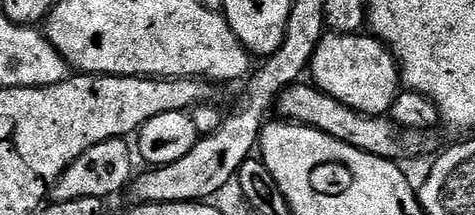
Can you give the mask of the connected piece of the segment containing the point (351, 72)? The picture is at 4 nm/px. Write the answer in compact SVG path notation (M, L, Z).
M367 32L324 34L311 57L309 78L333 100L341 100L341 104L374 118L390 115L401 89L398 60L386 44Z

